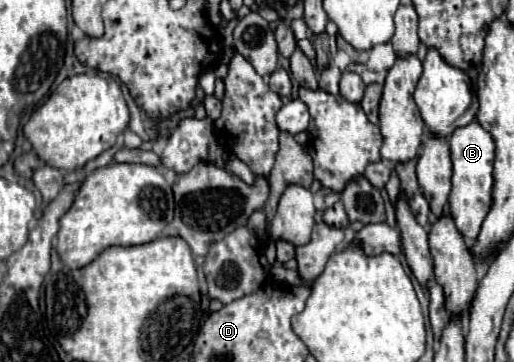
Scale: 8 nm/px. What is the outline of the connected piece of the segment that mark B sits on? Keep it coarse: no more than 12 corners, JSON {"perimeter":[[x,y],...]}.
{"perimeter":[[478,122],[450,136],[450,214],[476,240],[492,208],[494,142]]}

